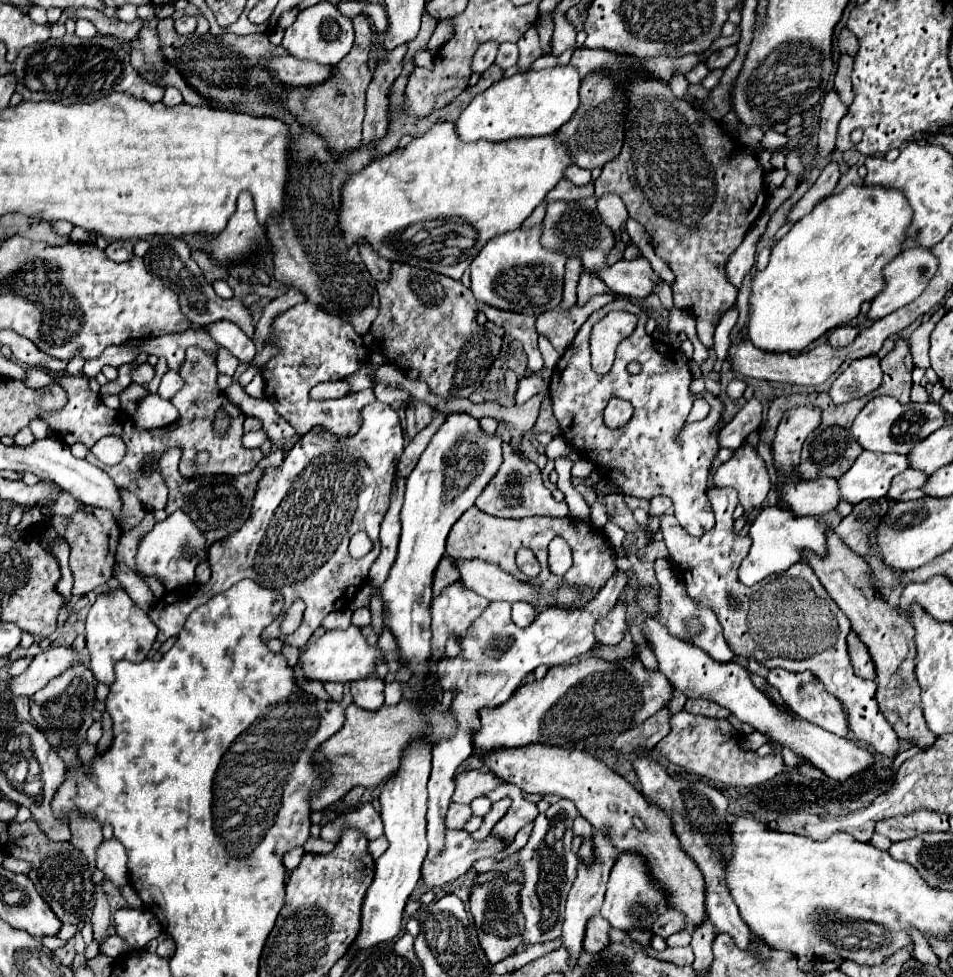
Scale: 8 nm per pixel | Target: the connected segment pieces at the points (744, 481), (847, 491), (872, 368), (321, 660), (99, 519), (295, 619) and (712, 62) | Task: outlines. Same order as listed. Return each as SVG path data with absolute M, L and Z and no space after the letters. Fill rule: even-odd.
M743 443L737 447L729 461L721 463L713 473L715 487L733 487L739 493L739 503L745 507L749 515L751 509L763 505L769 489L771 479L765 467L765 461L757 453L751 443Z
M863 451L855 465L839 479L841 499L853 505L863 499L879 499L889 493L895 475L911 469L907 455Z
M877 355L861 357L851 361L851 365L833 381L827 393L835 403L853 401L877 389L881 385L881 379L883 371L879 367L879 357Z
M349 625L347 629L327 631L321 639L317 639L305 651L301 651L299 659L303 663L303 671L305 671L307 679L317 679L321 683L325 683L325 681L347 683L351 679L365 679L367 675L375 673L377 657L381 657L381 661L387 661L383 649L379 645L369 645L367 639L363 637L361 629L355 625Z
M85 507L83 511L77 511L71 515L71 525L65 533L65 539L71 547L71 557L69 557L69 567L73 571L73 595L81 597L95 589L97 585L103 585L107 579L113 577L113 563L115 563L115 545L119 541L117 537L117 523L113 521L111 513L105 513L103 509L93 509Z
M295 601L295 603L291 605L291 609L285 613L285 619L283 619L283 623L281 623L281 631L283 631L285 635L293 633L293 631L301 625L301 619L303 619L303 601Z
M729 45L729 47L723 47L721 51L715 51L707 57L707 67L709 69L725 69L737 55L737 45Z

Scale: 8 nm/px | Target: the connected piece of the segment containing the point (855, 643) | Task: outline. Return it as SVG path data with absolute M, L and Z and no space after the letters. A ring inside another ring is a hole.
M851 631L847 637L847 645L849 645L849 655L851 655L851 663L853 669L857 673L857 677L861 679L875 679L875 665L873 659L869 657L869 649L865 647L865 643Z

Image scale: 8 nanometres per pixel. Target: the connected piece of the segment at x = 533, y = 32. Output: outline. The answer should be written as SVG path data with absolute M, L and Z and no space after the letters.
M531 27L531 29L517 41L517 47L519 47L519 61L517 61L517 65L525 71L537 57L541 57L541 47L539 47L537 29Z

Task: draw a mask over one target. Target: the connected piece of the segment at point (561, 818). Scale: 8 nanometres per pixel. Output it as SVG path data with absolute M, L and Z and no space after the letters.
M559 799L545 813L539 813L539 817L533 821L533 833L523 849L515 851L503 861L485 858L475 861L472 865L477 873L505 871L513 867L521 869L525 877L525 883L521 889L521 909L527 917L525 943L531 943L531 945L543 943L543 941L557 939L561 935L561 925L565 919L565 899L577 877L577 867L579 867L579 857L571 851L573 823L577 817L579 817L579 811L575 809L573 801Z

